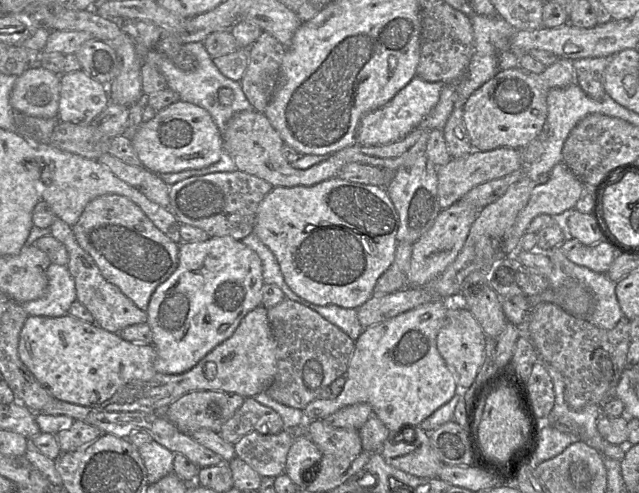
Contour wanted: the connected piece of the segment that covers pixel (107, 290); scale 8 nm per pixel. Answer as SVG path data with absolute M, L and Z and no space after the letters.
M56 217L49 228L50 235L67 249L67 268L75 281L77 300L90 311L98 326L112 333L120 333L128 326L147 323L147 312L138 308L118 287L102 276L94 259L77 242L71 226Z

